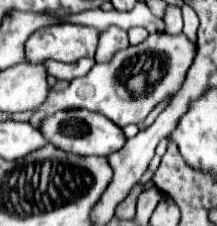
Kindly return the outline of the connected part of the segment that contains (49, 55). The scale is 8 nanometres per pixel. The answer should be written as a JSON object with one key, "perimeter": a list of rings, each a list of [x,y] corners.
{"perimeter":[[[59,24],[51,26],[45,31],[36,31],[25,42],[25,58],[31,64],[41,64],[45,60],[57,60],[57,62],[75,62],[79,58],[93,58],[95,48],[99,42],[99,30],[91,26],[76,24]]]}

